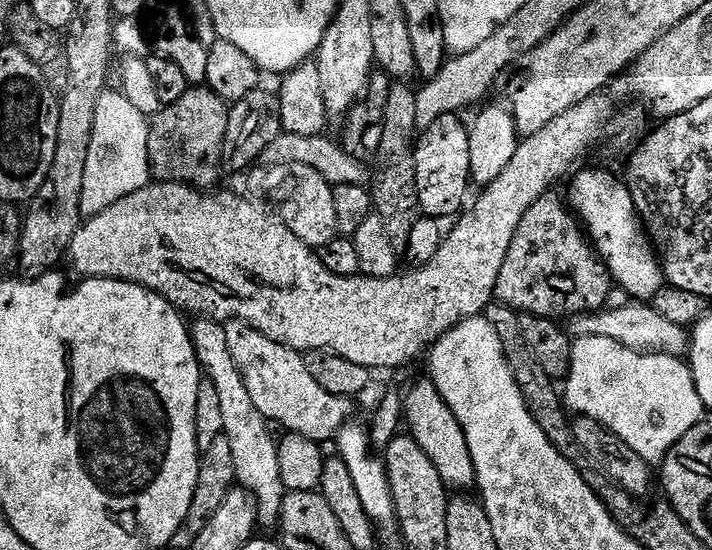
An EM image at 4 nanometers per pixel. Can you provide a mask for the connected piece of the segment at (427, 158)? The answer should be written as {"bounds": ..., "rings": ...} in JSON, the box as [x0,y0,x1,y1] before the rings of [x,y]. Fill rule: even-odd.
{"bounds":[414,112,472,217],"rings":[[[455,112],[440,116],[438,122],[434,122],[434,126],[423,129],[415,141],[414,155],[416,158],[418,202],[421,213],[425,216],[459,217],[469,199],[468,188],[470,189],[472,178],[470,138],[468,137],[469,125],[463,124],[460,119],[461,117]]]}

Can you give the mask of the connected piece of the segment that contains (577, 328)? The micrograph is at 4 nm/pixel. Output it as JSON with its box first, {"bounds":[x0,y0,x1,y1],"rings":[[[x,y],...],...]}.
{"bounds":[566,302,690,357],"rings":[[[630,302],[622,310],[610,310],[605,307],[599,312],[590,312],[571,317],[567,321],[566,331],[573,338],[610,338],[635,352],[657,352],[667,356],[683,357],[690,348],[690,336],[685,329],[674,326],[648,302]]]}

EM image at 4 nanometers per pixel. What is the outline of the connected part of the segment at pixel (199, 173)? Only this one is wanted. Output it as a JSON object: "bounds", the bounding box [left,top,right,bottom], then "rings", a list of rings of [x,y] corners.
{"bounds":[148,86,230,190],"rings":[[[192,86],[172,105],[161,107],[151,117],[148,129],[148,167],[151,175],[160,182],[191,184],[201,190],[212,190],[217,187],[220,164],[225,163],[224,139],[228,129],[230,104],[211,91],[207,86]]]}

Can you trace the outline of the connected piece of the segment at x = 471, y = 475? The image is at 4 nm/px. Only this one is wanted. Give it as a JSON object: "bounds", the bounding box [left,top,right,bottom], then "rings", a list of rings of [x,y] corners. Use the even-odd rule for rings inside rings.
{"bounds":[404,378,476,494],"rings":[[[430,378],[420,380],[412,389],[407,389],[404,397],[404,420],[407,431],[422,446],[430,462],[438,469],[438,478],[442,478],[445,488],[456,494],[468,494],[476,488],[474,458],[470,458],[470,446],[454,410],[446,406],[442,394],[438,394],[436,384]]]}

